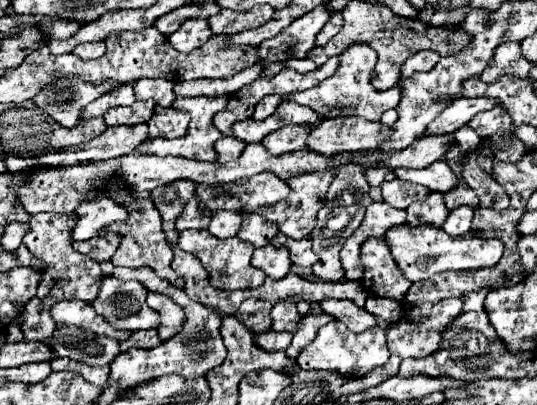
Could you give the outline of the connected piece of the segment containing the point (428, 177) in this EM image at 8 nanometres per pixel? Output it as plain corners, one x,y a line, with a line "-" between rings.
437,162
431,164
429,168
423,170
411,170
411,168
395,168
395,178
399,180
409,180
413,184
421,184
427,186
433,192
449,192
449,188
453,188
453,184
457,184
457,178
453,176
451,168
445,162

